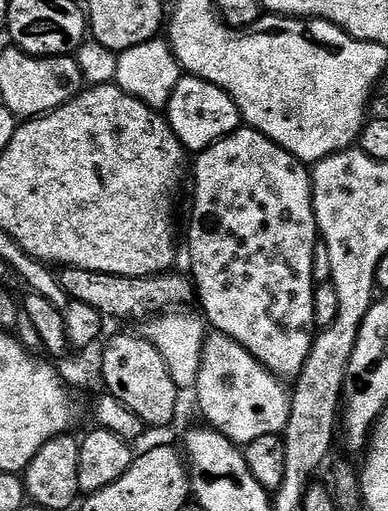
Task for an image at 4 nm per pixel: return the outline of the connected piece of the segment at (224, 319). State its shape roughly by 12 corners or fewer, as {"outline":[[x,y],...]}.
{"outline":[[244,125],[199,152],[191,282],[295,381],[317,330],[309,168]]}

